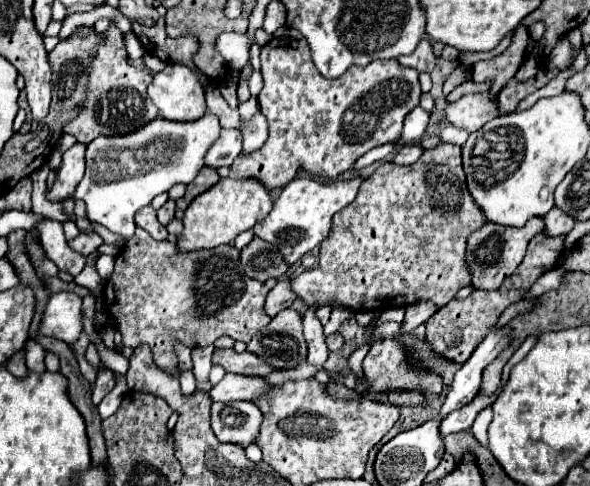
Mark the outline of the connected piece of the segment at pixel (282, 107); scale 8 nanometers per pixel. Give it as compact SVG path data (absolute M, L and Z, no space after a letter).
M272 37L260 53L262 59L262 77L264 87L258 95L260 111L268 119L270 137L254 155L240 155L230 169L232 179L256 179L264 185L264 189L274 191L276 187L284 187L290 183L300 169L316 175L336 179L340 173L348 171L358 157L366 151L384 145L398 143L402 137L404 117L418 105L420 99L420 81L418 71L402 67L396 59L374 61L366 67L350 67L344 75L336 79L328 79L318 73L312 63L310 49L306 39L292 37Z

